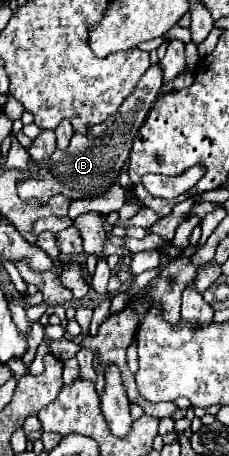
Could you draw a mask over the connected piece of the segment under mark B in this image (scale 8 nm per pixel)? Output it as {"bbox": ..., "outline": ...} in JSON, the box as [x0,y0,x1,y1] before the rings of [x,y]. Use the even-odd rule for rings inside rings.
{"bbox":[17,65,163,205],"outline":[[[151,65],[143,75],[143,79],[135,85],[135,91],[121,103],[119,111],[111,115],[107,121],[89,127],[87,133],[75,133],[65,151],[61,149],[53,151],[49,167],[41,167],[37,161],[31,159],[27,167],[29,177],[17,183],[19,197],[23,201],[35,199],[39,205],[45,205],[53,195],[63,195],[69,201],[75,201],[75,199],[93,199],[105,193],[115,183],[121,167],[129,159],[133,139],[139,133],[141,125],[145,123],[161,85],[163,85],[163,73],[159,71],[159,65]]]}

